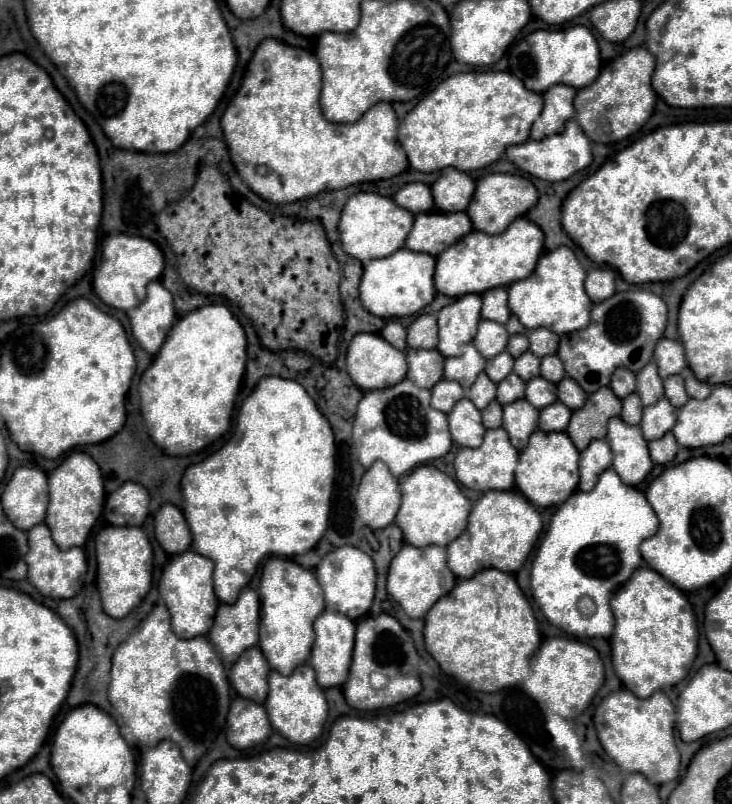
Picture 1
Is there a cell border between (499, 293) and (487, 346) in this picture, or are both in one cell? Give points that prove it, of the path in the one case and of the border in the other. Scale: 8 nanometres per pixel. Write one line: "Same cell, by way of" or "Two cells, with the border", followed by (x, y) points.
Two cells, with the border (481, 319), (499, 322), (500, 324), (505, 325)

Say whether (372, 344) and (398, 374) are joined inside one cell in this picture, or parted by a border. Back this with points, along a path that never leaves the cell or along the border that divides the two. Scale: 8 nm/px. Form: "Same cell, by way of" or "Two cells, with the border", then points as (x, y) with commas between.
Same cell, by way of (378, 351), (386, 364), (395, 370)

